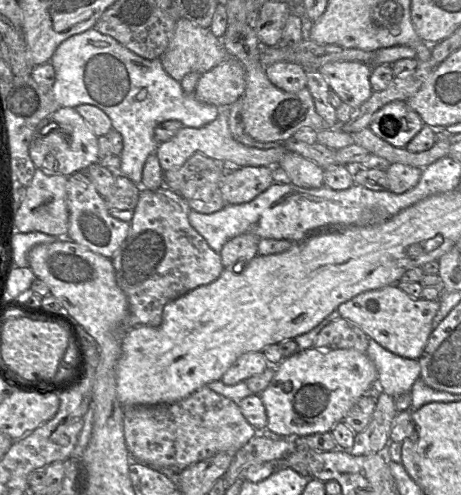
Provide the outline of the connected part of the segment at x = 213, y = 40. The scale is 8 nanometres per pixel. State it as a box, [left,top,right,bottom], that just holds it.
[159,18,230,82]

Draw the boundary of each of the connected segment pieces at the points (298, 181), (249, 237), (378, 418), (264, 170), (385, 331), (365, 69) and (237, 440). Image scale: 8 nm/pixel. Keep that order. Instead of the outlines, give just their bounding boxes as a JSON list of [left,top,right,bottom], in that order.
[[279,151,324,188],[220,233,259,273],[349,391,397,456],[221,166,274,204],[337,284,439,359],[318,61,373,108],[124,386,256,473]]

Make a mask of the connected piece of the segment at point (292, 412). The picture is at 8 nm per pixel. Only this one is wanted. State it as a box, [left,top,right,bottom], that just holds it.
[259,347,378,437]

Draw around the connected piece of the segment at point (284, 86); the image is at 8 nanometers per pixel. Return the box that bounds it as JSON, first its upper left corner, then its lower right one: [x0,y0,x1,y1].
[265,62,307,93]

